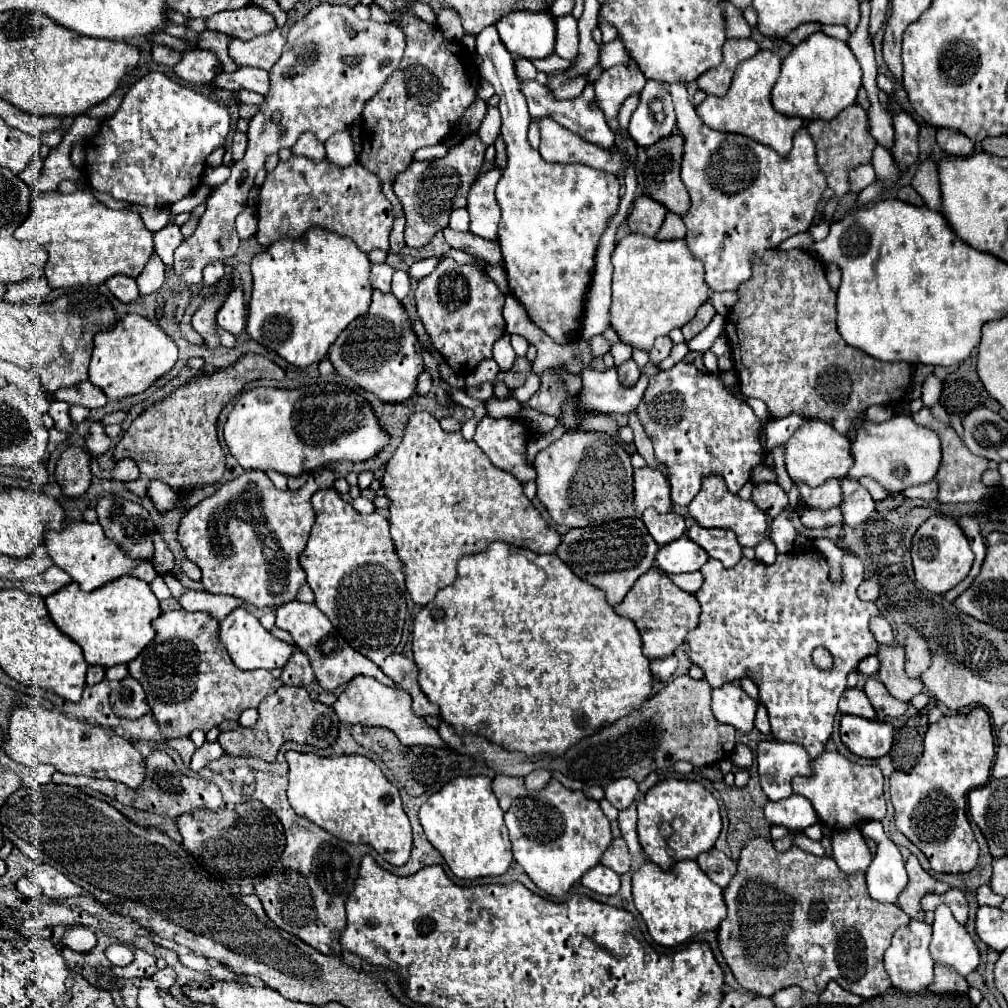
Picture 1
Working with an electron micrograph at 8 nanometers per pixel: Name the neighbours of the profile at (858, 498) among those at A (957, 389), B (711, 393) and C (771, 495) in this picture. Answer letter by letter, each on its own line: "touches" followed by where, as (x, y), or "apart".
A: apart
B: apart
C: apart

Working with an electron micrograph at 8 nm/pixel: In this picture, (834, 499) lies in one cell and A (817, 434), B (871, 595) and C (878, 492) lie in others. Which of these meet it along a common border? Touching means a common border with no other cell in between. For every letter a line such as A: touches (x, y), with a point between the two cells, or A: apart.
A: touches (818, 485)
B: apart
C: apart

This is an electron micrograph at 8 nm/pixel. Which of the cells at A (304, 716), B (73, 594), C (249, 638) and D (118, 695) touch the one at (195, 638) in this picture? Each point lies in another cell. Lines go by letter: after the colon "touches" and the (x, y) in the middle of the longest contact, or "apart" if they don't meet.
A: touches (268, 695)
B: touches (150, 641)
C: touches (231, 657)
D: touches (143, 691)

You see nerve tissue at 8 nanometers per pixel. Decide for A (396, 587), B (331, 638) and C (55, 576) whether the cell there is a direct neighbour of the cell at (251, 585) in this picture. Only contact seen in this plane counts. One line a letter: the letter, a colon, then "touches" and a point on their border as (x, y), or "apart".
A: touches (310, 531)
B: touches (284, 603)
C: apart

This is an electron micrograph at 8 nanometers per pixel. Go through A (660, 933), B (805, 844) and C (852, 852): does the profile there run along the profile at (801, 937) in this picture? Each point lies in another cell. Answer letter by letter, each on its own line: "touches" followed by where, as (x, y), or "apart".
A: touches (726, 909)
B: touches (808, 852)
C: touches (843, 871)

